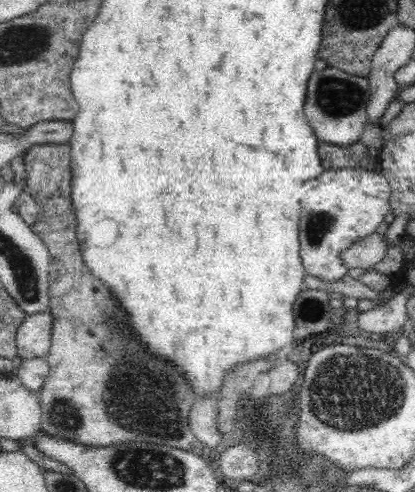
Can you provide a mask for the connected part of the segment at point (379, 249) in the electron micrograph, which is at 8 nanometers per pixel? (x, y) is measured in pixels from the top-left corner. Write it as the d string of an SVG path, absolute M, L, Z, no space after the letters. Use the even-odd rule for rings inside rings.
M372 233L370 236L356 241L349 249L341 253L341 262L346 265L346 270L351 268L372 269L374 264L380 263L385 258L386 242L382 235Z

